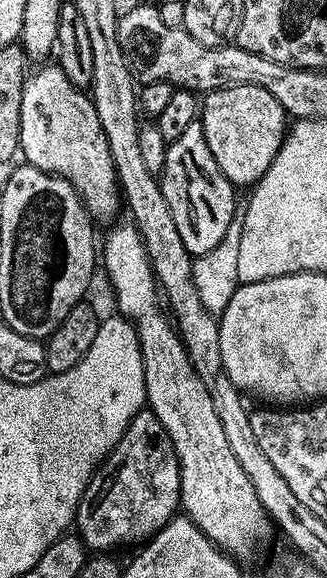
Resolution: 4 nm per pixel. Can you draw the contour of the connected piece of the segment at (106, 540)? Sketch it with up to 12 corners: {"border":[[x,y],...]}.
{"border":[[179,467],[159,479],[116,468],[81,540],[142,546],[181,505]]}

